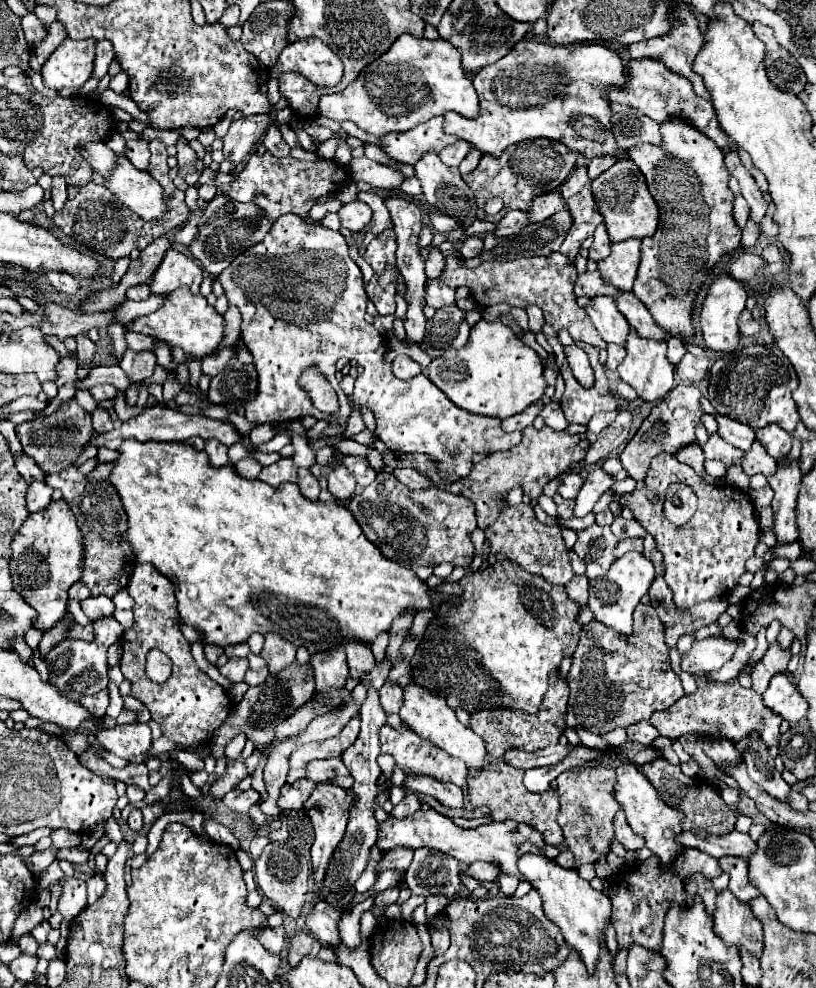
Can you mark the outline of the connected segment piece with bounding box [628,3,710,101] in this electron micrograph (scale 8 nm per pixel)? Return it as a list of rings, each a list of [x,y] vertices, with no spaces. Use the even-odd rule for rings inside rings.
[[[680,3],[680,9],[676,11],[678,15],[678,21],[674,21],[672,25],[672,31],[668,35],[662,35],[662,37],[652,37],[652,39],[646,39],[642,43],[636,43],[636,45],[630,45],[628,47],[628,57],[630,59],[644,59],[644,57],[656,57],[656,59],[662,59],[674,73],[680,73],[684,77],[688,77],[694,85],[694,91],[696,95],[704,97],[710,101],[710,93],[706,93],[706,87],[704,87],[704,81],[702,77],[698,77],[698,73],[692,71],[692,63],[694,63],[694,57],[698,55],[698,49],[702,49],[702,33],[698,29],[698,21],[696,17],[686,9],[684,3]]]

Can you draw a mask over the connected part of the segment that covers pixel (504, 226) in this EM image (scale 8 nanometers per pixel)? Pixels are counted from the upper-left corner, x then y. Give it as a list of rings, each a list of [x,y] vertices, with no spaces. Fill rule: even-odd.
[[[508,211],[508,213],[496,223],[496,229],[492,231],[492,235],[496,235],[496,237],[516,235],[526,223],[528,223],[528,219],[526,219],[526,213],[524,213],[524,211]]]

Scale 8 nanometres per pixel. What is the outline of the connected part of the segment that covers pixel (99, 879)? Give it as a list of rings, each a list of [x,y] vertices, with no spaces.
[[[92,875],[92,877],[88,877],[88,905],[92,905],[94,901],[98,901],[102,895],[104,895],[104,891],[106,891],[106,881],[104,881],[104,877],[102,875]]]

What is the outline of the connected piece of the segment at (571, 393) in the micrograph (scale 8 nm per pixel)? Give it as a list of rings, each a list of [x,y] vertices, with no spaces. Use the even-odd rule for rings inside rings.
[[[556,337],[556,343],[552,345],[554,349],[554,357],[556,357],[556,365],[564,377],[564,383],[566,383],[566,389],[564,389],[564,395],[560,399],[560,405],[562,405],[562,411],[568,419],[568,423],[578,423],[578,425],[586,425],[590,421],[590,417],[598,411],[616,411],[616,399],[610,395],[610,391],[604,387],[604,367],[598,363],[598,349],[596,347],[590,347],[586,343],[578,343],[580,349],[584,349],[588,353],[588,359],[590,359],[590,365],[596,373],[596,385],[592,389],[584,389],[572,375],[570,367],[568,367],[568,361],[566,361],[566,355],[564,355],[564,347],[558,343],[558,337]]]

